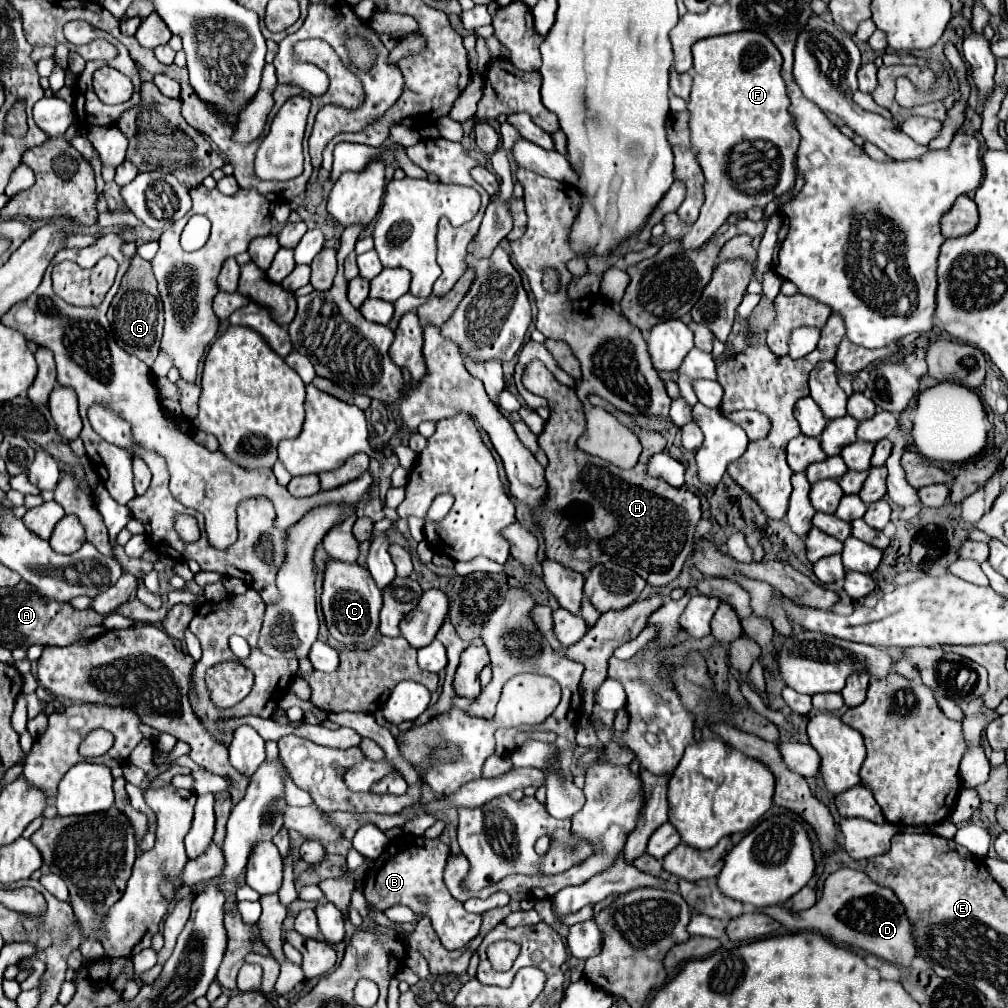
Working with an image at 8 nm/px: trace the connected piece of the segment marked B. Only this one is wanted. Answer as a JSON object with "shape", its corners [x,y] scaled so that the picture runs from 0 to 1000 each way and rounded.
{"shape":[[[399,828],[389,832],[375,853],[379,857],[366,863],[361,876],[361,890],[367,898],[381,904],[387,898],[405,898],[413,908],[425,908],[431,924],[442,941],[458,941],[476,924],[478,910],[464,906],[440,878],[440,860],[444,856],[446,840],[437,832]]]}

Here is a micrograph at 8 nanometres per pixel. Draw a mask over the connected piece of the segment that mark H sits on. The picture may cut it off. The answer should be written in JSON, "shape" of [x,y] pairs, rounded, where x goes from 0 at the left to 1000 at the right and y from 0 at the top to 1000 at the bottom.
{"shape":[[[528,358],[522,364],[518,379],[526,389],[542,394],[543,398],[546,398],[546,416],[542,418],[540,428],[534,434],[534,441],[538,447],[542,447],[542,453],[546,457],[542,463],[544,493],[540,497],[540,503],[534,505],[534,521],[536,521],[536,527],[542,537],[542,553],[556,557],[558,561],[563,561],[563,563],[575,566],[577,570],[581,570],[593,559],[607,557],[607,559],[619,559],[623,564],[635,568],[635,572],[639,572],[641,578],[651,580],[651,582],[669,576],[675,570],[677,561],[681,559],[681,555],[685,553],[685,549],[690,543],[690,523],[696,515],[696,507],[694,507],[694,495],[687,487],[683,487],[679,483],[671,485],[671,483],[663,481],[659,475],[645,473],[641,469],[645,453],[649,449],[659,447],[661,436],[653,428],[635,426],[625,412],[611,406],[593,392],[585,392],[583,395],[587,402],[598,404],[609,412],[618,422],[633,432],[633,436],[639,443],[635,457],[629,465],[625,465],[625,467],[613,465],[613,463],[605,461],[603,457],[589,455],[587,451],[573,445],[571,438],[579,432],[581,416],[579,416],[577,400],[573,398],[569,386],[556,382],[536,358]]]}

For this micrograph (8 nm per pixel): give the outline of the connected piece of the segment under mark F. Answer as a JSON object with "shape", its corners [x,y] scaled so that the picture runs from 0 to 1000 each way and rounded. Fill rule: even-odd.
{"shape":[[[732,31],[726,35],[712,35],[692,41],[687,47],[688,55],[688,84],[687,94],[683,102],[685,110],[685,130],[687,130],[687,142],[692,150],[692,160],[696,164],[698,176],[700,176],[700,199],[696,203],[694,215],[688,219],[685,229],[675,237],[677,247],[692,247],[704,235],[714,227],[716,221],[720,221],[722,213],[732,209],[742,209],[744,205],[760,205],[770,195],[778,193],[790,178],[786,158],[792,150],[794,132],[790,128],[790,118],[786,118],[784,112],[784,98],[780,92],[780,82],[774,74],[776,68],[776,55],[772,47],[758,35],[750,31]],[[730,158],[758,158],[758,186],[754,189],[748,189],[748,193],[734,189],[726,176],[726,162],[732,162]]]}

